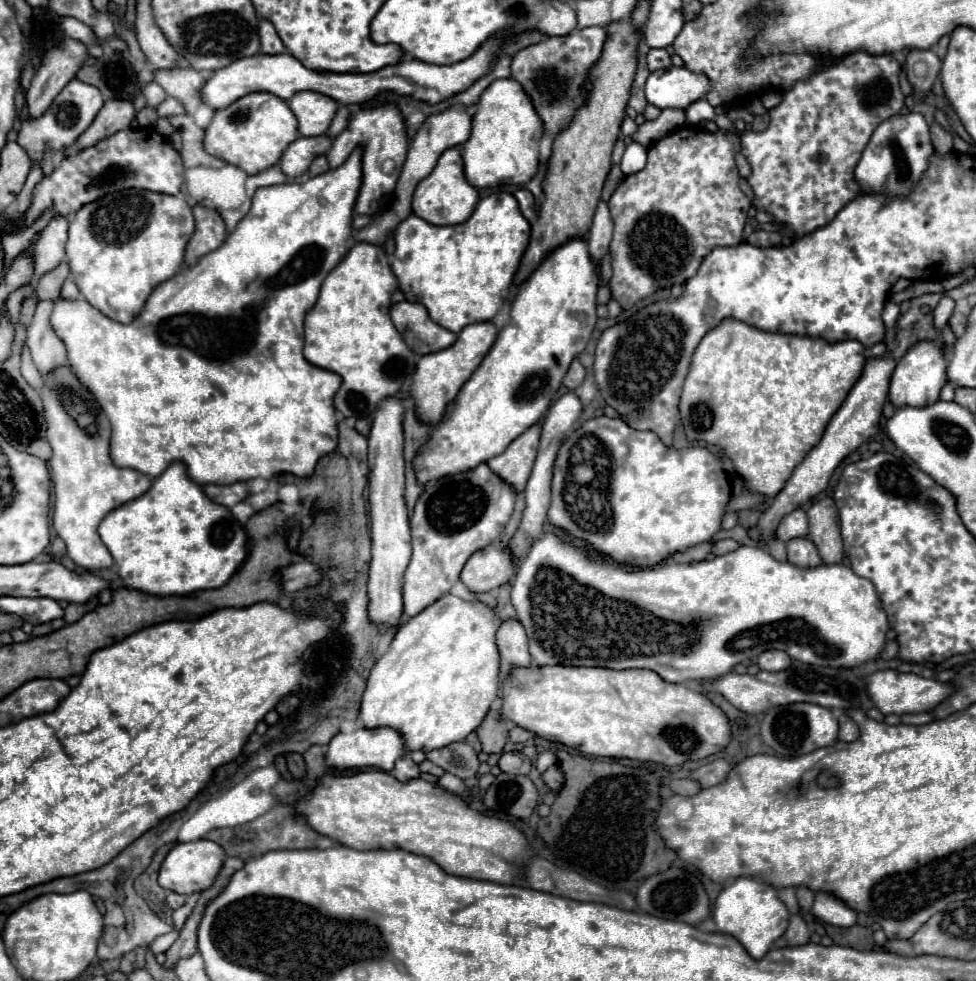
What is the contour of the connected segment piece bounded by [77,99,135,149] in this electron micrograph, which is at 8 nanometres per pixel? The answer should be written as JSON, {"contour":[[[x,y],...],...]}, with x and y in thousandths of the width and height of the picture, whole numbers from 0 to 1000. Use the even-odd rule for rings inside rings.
{"contour":[[[112,101],[108,103],[106,111],[99,115],[93,129],[79,142],[81,152],[93,150],[99,144],[124,134],[132,131],[134,123],[138,121],[138,109],[132,101]]]}

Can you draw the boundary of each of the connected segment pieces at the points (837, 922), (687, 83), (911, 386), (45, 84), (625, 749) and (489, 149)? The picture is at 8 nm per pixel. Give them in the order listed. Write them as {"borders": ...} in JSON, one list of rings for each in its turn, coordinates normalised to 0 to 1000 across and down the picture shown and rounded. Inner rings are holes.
{"borders":[[[[837,910],[835,912],[831,933],[837,939],[847,941],[847,943],[856,943],[856,945],[874,945],[878,941],[878,931],[874,927],[870,927],[858,914],[847,912],[847,910]]],[[[688,68],[677,74],[667,74],[661,85],[661,99],[675,111],[702,111],[710,103],[720,101],[728,85],[724,78],[708,74],[702,68]]],[[[944,348],[935,352],[919,370],[913,392],[911,392],[911,409],[917,413],[917,417],[923,415],[948,415],[956,413],[962,407],[964,394],[970,390],[970,368],[964,352],[958,352],[954,348]]],[[[67,38],[60,48],[46,54],[34,85],[28,93],[28,113],[32,121],[42,119],[63,91],[77,78],[85,62],[89,60],[89,50],[85,44]]],[[[540,680],[540,682],[532,682],[524,688],[522,694],[515,694],[515,704],[517,704],[517,717],[515,717],[515,729],[524,735],[528,735],[532,741],[546,745],[548,749],[560,753],[560,755],[569,755],[569,757],[577,757],[581,761],[589,761],[595,768],[608,770],[608,772],[632,772],[632,774],[655,774],[655,776],[669,776],[669,778],[677,778],[677,780],[700,780],[704,776],[718,776],[724,774],[737,766],[741,766],[747,757],[749,757],[749,737],[747,731],[728,717],[726,710],[722,710],[716,704],[710,704],[702,698],[696,696],[681,696],[675,688],[671,688],[669,684],[663,682],[640,682],[640,684],[628,684],[628,682],[614,682],[614,680]]],[[[526,81],[505,83],[485,111],[483,140],[472,150],[476,182],[489,193],[540,187],[550,176],[554,140],[554,121],[534,87]]]]}

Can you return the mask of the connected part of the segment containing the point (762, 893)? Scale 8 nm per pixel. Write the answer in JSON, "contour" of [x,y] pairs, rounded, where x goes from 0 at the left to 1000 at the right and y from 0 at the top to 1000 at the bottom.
{"contour":[[[757,894],[749,898],[735,914],[731,925],[731,939],[735,949],[743,953],[751,953],[772,978],[780,978],[790,963],[804,951],[808,941],[808,931],[804,923],[796,916],[796,908],[790,902],[784,902],[778,896]]]}

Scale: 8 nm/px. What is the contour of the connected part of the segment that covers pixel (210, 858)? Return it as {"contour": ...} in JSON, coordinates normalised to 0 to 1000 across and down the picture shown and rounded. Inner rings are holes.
{"contour":[[[204,855],[204,857],[196,857],[196,859],[181,859],[169,874],[169,878],[165,880],[165,886],[163,886],[163,902],[167,906],[173,906],[173,908],[179,908],[179,910],[188,910],[188,912],[194,912],[198,908],[208,908],[212,906],[224,886],[226,886],[226,880],[228,880],[228,865],[218,859],[218,857],[210,857],[210,855]]]}

